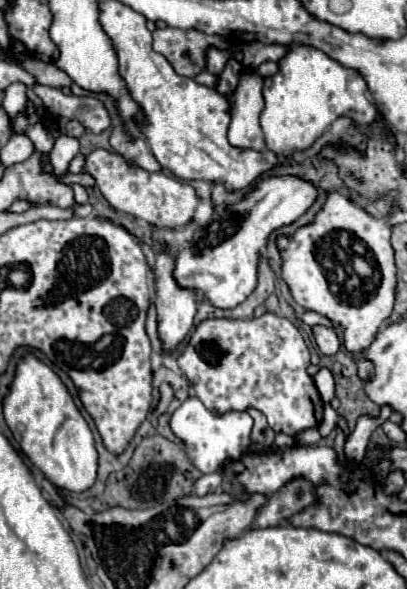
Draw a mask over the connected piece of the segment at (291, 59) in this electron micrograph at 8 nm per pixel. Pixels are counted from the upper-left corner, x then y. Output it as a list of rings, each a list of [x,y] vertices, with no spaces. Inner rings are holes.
[[[287,45],[287,49],[287,55],[277,63],[279,71],[267,77],[263,85],[265,107],[261,127],[267,147],[273,153],[285,157],[295,149],[311,147],[313,141],[343,115],[349,115],[359,125],[367,125],[377,117],[377,109],[365,95],[368,88],[359,71],[345,69],[311,45]]]

